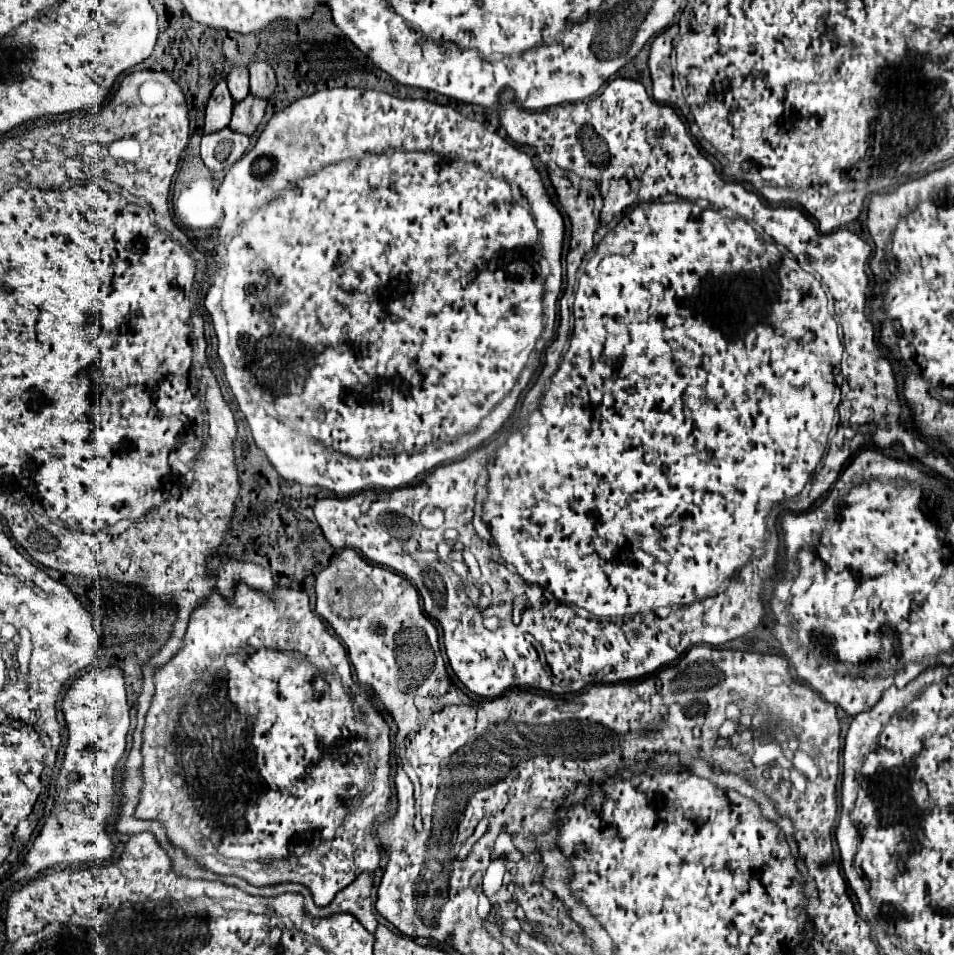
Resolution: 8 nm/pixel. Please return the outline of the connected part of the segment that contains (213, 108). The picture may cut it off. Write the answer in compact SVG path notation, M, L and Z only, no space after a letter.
M219 80L211 92L211 98L205 110L205 132L225 128L231 120L231 108L233 108L233 98L227 90L227 82Z

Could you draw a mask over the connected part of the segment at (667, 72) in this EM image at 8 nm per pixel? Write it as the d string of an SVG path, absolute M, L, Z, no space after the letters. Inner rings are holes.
M679 24L661 32L651 44L649 70L653 80L653 98L661 104L677 104L677 92L673 88L673 66L671 66L673 40L677 38L677 34L679 34Z

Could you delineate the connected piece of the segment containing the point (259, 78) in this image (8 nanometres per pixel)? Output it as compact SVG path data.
M253 62L249 66L249 74L251 74L251 92L263 98L269 98L277 86L273 68L267 62Z

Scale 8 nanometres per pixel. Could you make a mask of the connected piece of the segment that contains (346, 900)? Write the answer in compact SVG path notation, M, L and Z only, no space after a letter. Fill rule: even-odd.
M365 872L359 878L355 878L355 882L351 882L345 890L341 890L329 906L317 906L313 902L313 896L309 894L305 896L305 908L307 908L307 914L311 916L331 916L337 912L349 912L369 932L375 932L379 922L373 912L371 890L373 890L373 872Z

